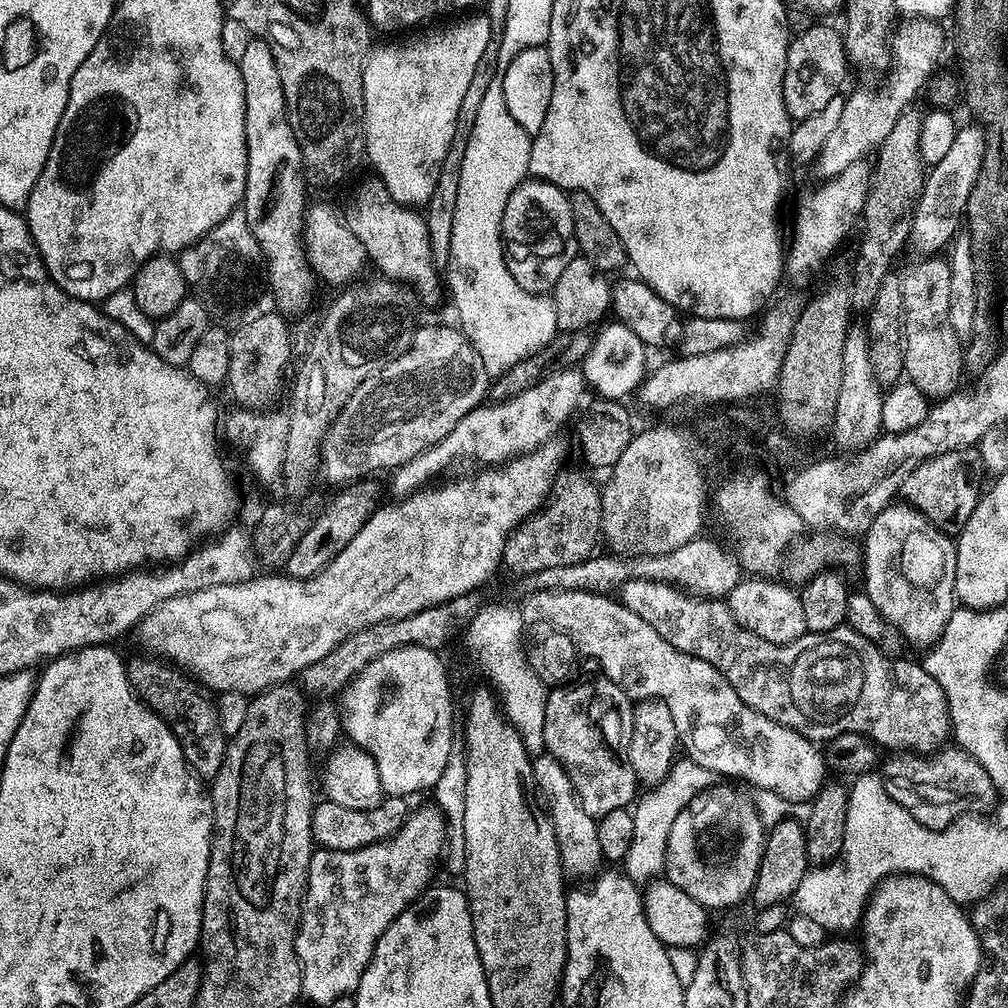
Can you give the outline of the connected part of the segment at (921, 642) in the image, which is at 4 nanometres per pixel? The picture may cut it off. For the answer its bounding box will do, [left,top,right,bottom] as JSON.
[863,502,958,650]

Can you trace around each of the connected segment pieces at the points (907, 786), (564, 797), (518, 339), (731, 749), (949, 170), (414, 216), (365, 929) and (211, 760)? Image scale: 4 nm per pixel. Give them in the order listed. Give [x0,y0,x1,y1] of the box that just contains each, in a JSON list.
[[882,746,997,829],[532,755,602,881],[446,79,558,378],[523,592,826,802],[907,125,985,258],[342,177,444,307],[296,808,446,1006],[127,658,226,781]]

